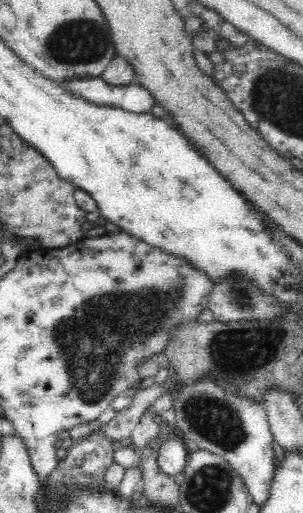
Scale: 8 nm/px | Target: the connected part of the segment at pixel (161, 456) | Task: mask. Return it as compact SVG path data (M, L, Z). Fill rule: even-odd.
M173 433L167 434L163 437L156 457L160 472L172 477L180 474L185 469L186 456L188 456L190 450L189 443L182 443L182 441L176 439Z

